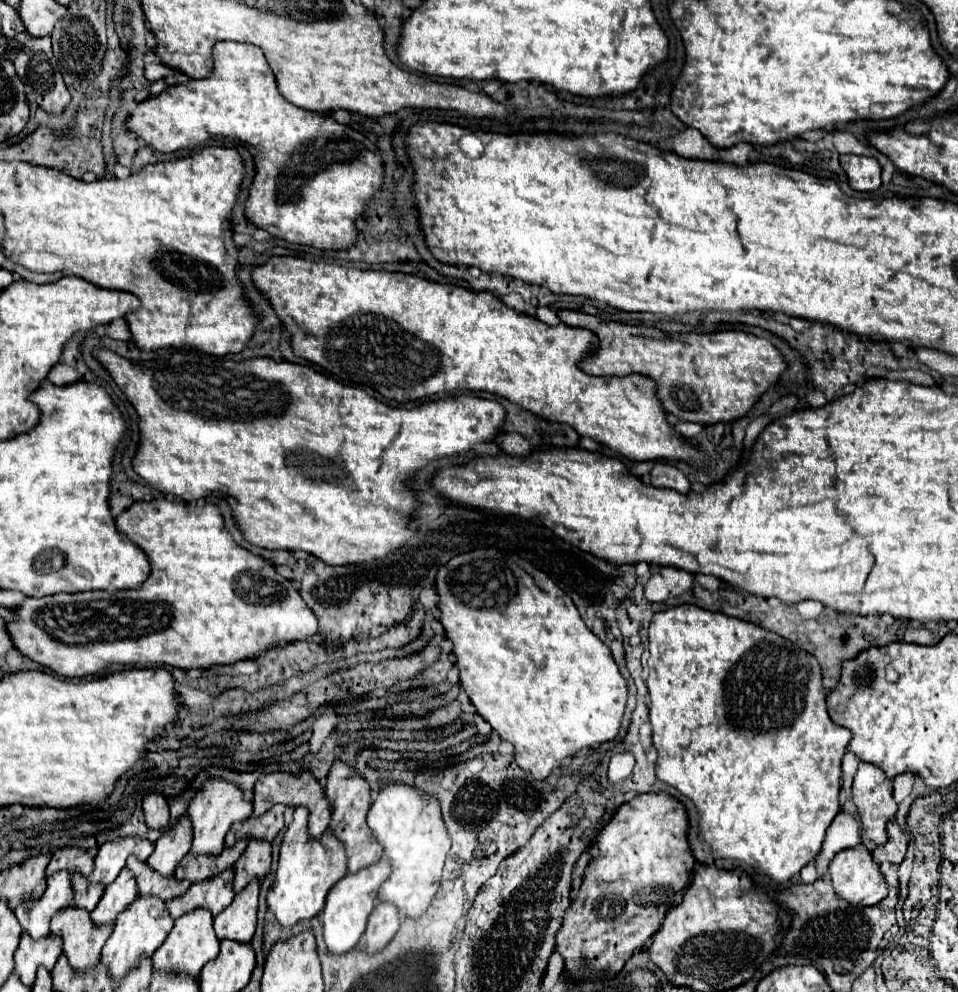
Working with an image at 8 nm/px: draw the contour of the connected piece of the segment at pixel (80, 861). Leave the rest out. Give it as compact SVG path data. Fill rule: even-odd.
M61 847L53 853L51 863L47 865L47 875L53 875L55 871L61 871L61 869L69 869L69 873L81 871L87 877L93 869L93 855L87 849Z

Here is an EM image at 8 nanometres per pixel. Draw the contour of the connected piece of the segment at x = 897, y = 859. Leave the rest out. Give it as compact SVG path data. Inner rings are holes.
M891 819L887 823L887 843L885 845L877 845L873 849L873 857L877 863L901 863L909 845L909 837L907 833L899 827L899 823L895 819Z

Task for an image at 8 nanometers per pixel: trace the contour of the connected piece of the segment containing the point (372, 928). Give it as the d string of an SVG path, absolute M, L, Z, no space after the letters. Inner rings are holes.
M379 901L375 905L373 913L369 915L367 929L363 933L361 943L369 949L369 953L381 951L393 939L393 935L397 933L399 923L401 923L401 915L395 909L395 905Z

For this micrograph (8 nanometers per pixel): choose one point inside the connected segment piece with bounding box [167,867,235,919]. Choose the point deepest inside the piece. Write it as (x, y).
(216, 893)

